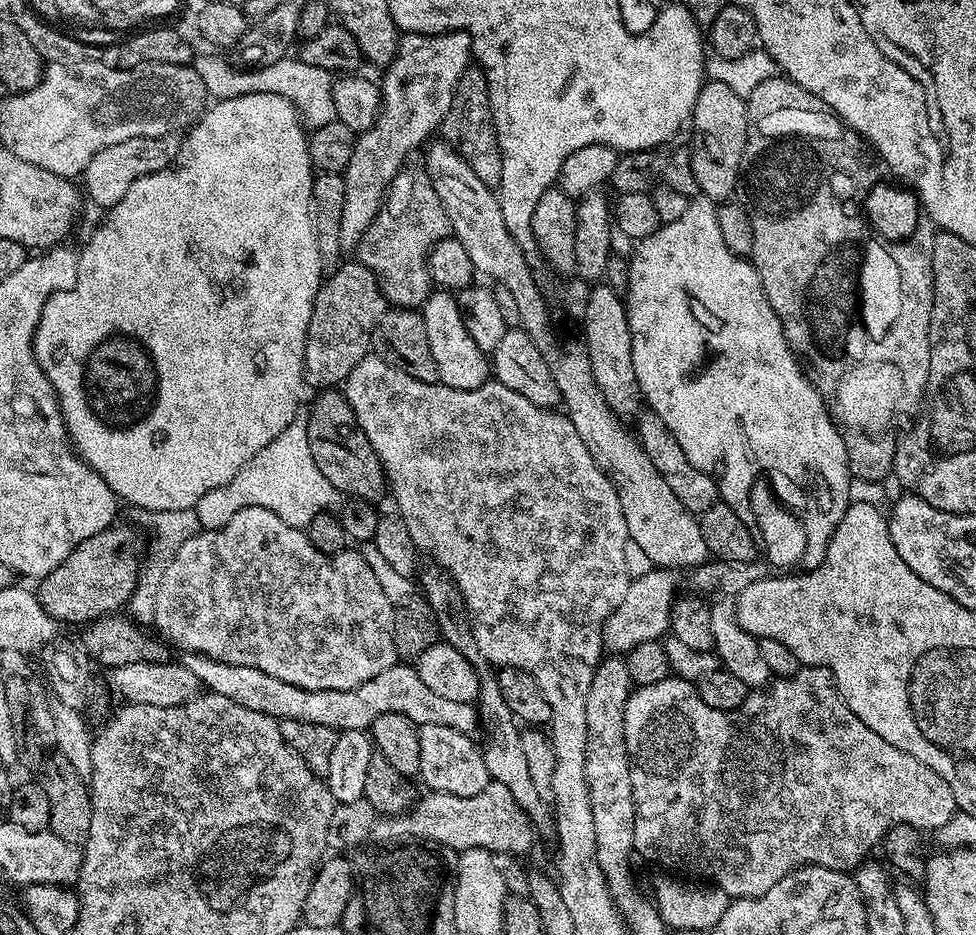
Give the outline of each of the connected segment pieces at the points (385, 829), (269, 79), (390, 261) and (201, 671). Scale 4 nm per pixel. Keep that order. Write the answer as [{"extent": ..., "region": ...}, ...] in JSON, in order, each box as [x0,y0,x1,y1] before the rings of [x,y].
[{"extent":[371,782,534,854],"region":[[[489,782],[486,790],[470,794],[470,798],[441,792],[421,795],[408,811],[401,812],[399,816],[377,819],[372,828],[371,839],[404,842],[411,838],[416,842],[427,842],[442,848],[481,848],[493,854],[521,854],[520,852],[531,850],[532,832],[534,833],[532,819],[524,813],[522,806],[518,806],[514,794],[510,794],[506,786]]]},{"extent":[194,55,336,129],"region":[[[197,55],[194,60],[196,72],[202,78],[204,91],[209,97],[217,101],[238,98],[246,94],[278,94],[286,98],[296,107],[300,119],[309,129],[318,126],[326,126],[326,122],[336,119],[334,110],[334,94],[332,93],[333,73],[324,68],[310,66],[299,58],[285,58],[274,62],[265,68],[253,68],[251,70],[239,70],[228,68],[224,60],[216,56]]]},{"extent":[358,166,450,309],"region":[[[405,166],[392,179],[379,214],[370,222],[358,245],[359,263],[374,274],[380,292],[389,305],[419,309],[432,295],[434,285],[428,273],[428,255],[439,240],[450,236],[448,215],[423,167]]]},{"extent":[182,652,478,734],"region":[[[197,652],[183,653],[182,663],[207,691],[222,694],[246,706],[246,710],[258,710],[258,714],[266,714],[279,721],[318,722],[318,726],[330,726],[337,733],[342,733],[346,730],[371,729],[378,714],[393,712],[410,718],[418,726],[450,726],[469,734],[475,733],[478,728],[478,712],[472,704],[450,702],[450,698],[434,694],[434,690],[430,690],[430,686],[418,678],[415,667],[404,662],[398,662],[390,670],[382,670],[382,674],[370,678],[370,682],[362,682],[362,686],[350,690],[302,690],[302,686],[290,686],[290,682],[282,682],[282,678],[254,670],[254,666],[234,666]]]}]

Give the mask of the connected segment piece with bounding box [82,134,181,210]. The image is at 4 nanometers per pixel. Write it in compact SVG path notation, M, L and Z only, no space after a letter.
M176 134L166 136L155 136L154 138L126 138L126 142L114 142L114 146L106 146L106 150L98 150L94 158L86 166L82 174L83 191L100 207L100 210L107 210L126 195L126 190L138 182L146 174L154 174L166 166L170 166L176 160L180 149L181 137Z

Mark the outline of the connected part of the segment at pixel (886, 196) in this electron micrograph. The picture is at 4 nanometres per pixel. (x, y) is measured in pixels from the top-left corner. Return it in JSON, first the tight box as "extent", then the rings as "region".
{"extent":[736,74,934,480],"region":[[[783,74],[766,78],[746,97],[748,105],[748,141],[740,163],[740,177],[736,180],[739,203],[750,214],[750,226],[754,226],[754,246],[750,263],[762,282],[762,290],[784,327],[784,336],[792,351],[806,365],[809,380],[824,400],[832,423],[842,434],[847,448],[848,469],[860,480],[880,480],[892,472],[896,453],[896,418],[898,413],[915,413],[923,399],[925,382],[929,376],[929,326],[932,309],[932,251],[934,250],[934,225],[925,216],[916,193],[894,182],[888,165],[864,141],[861,136],[831,136],[832,128],[841,127],[842,121],[810,90],[802,90]]]}

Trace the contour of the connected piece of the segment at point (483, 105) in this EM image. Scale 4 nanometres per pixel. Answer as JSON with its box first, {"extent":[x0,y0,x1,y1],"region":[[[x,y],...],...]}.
{"extent":[443,66,502,186],"region":[[[470,66],[458,80],[454,98],[450,102],[450,110],[446,110],[443,132],[443,143],[449,144],[464,159],[466,166],[470,166],[470,170],[474,170],[474,174],[482,178],[482,182],[486,182],[489,186],[499,185],[502,178],[502,154],[490,110],[490,90],[483,68]]]}

